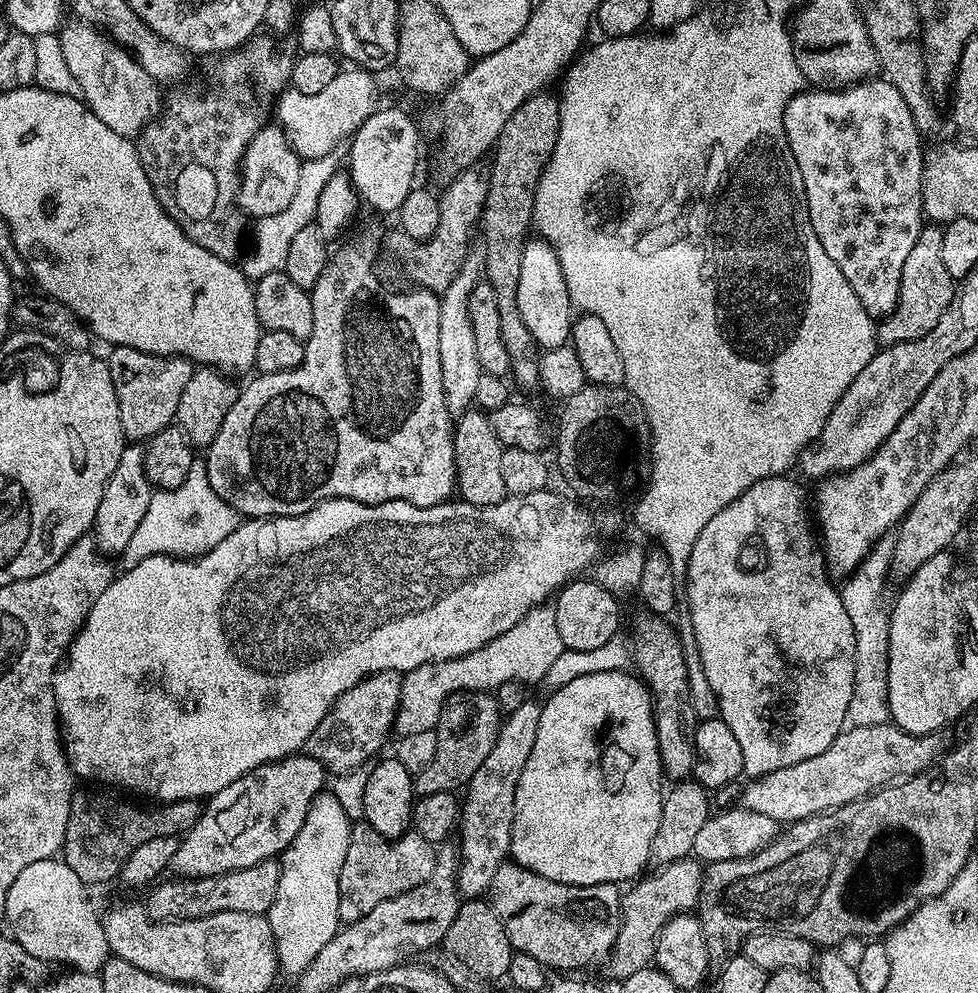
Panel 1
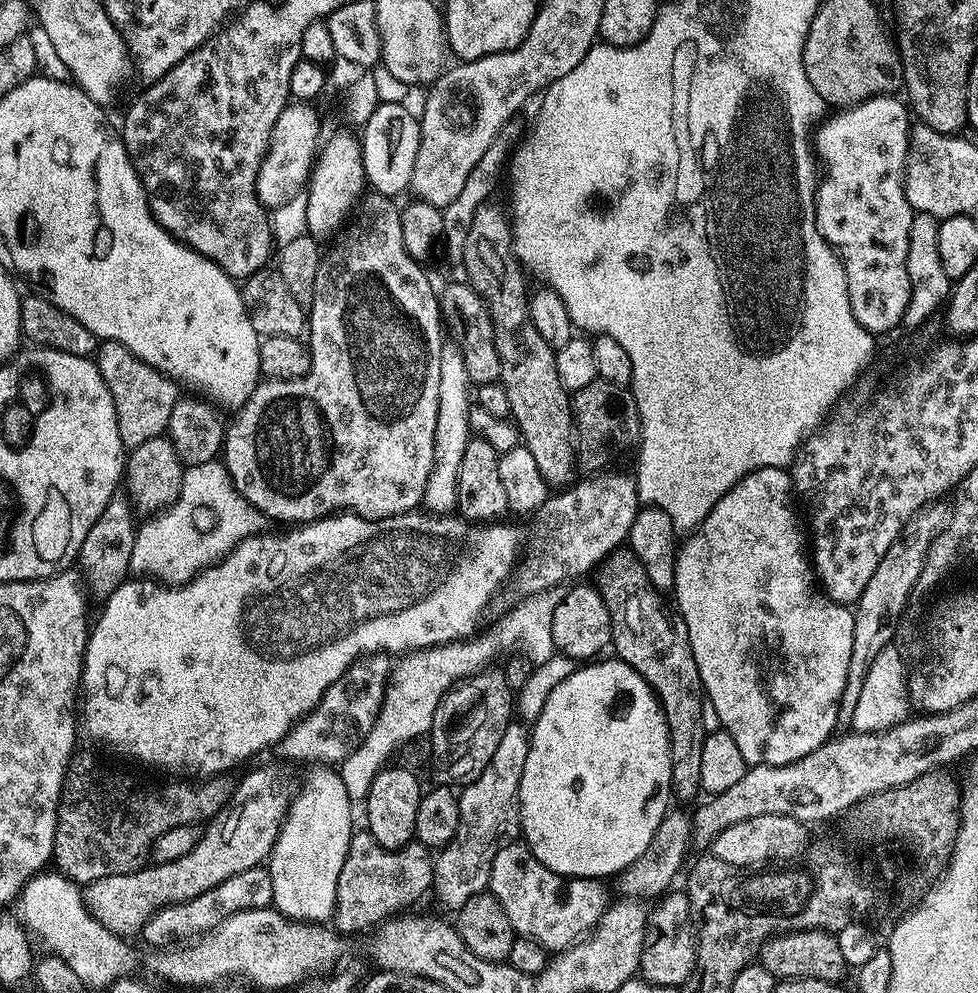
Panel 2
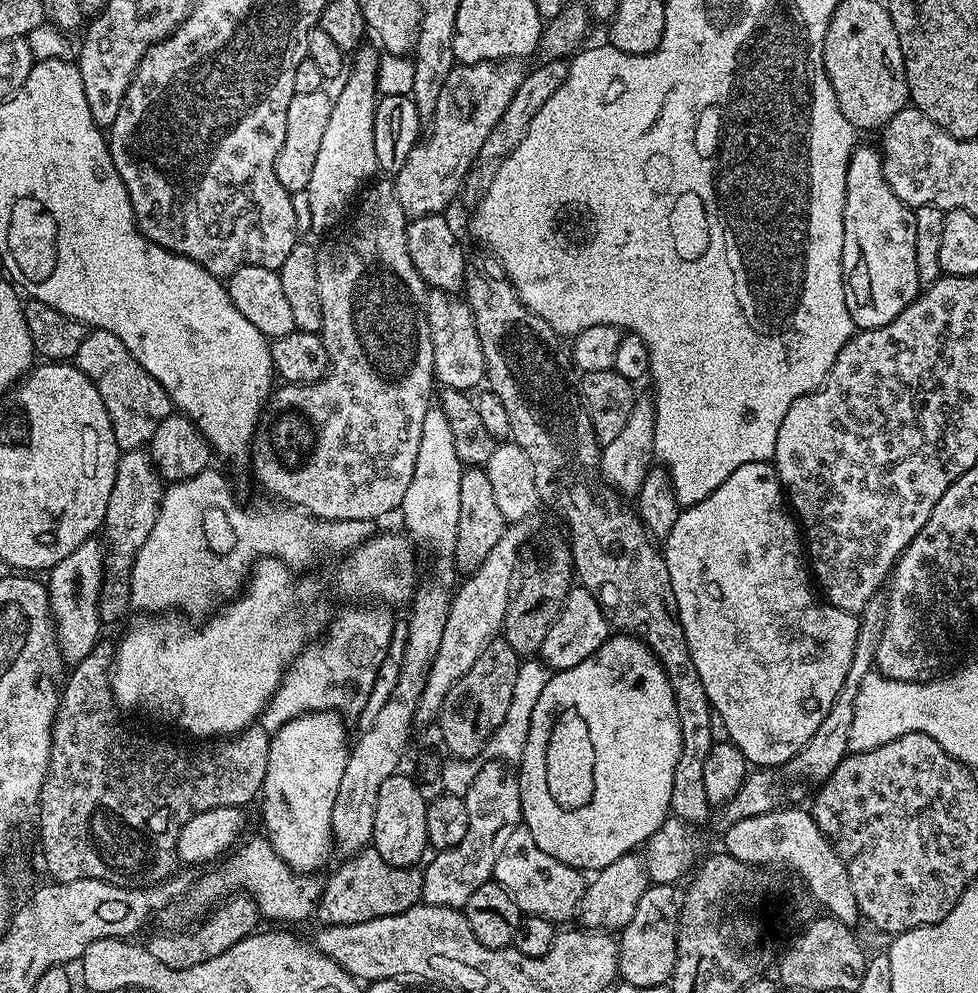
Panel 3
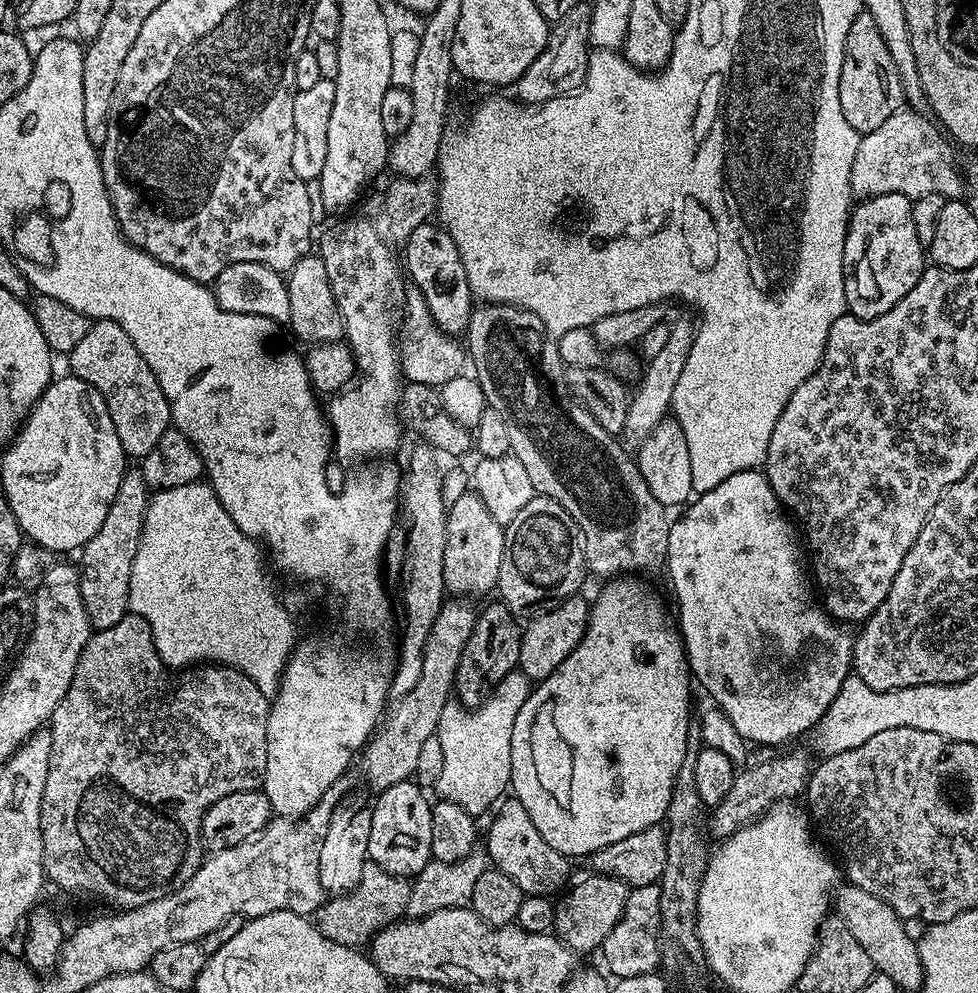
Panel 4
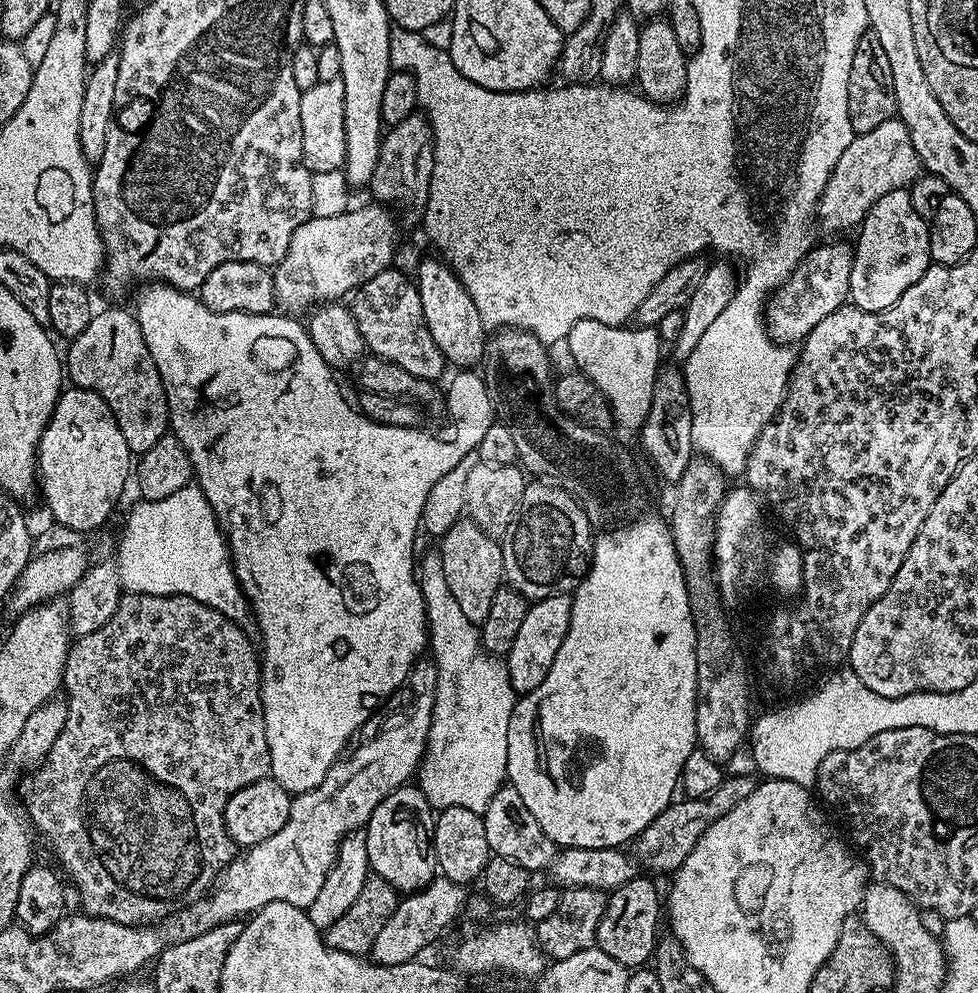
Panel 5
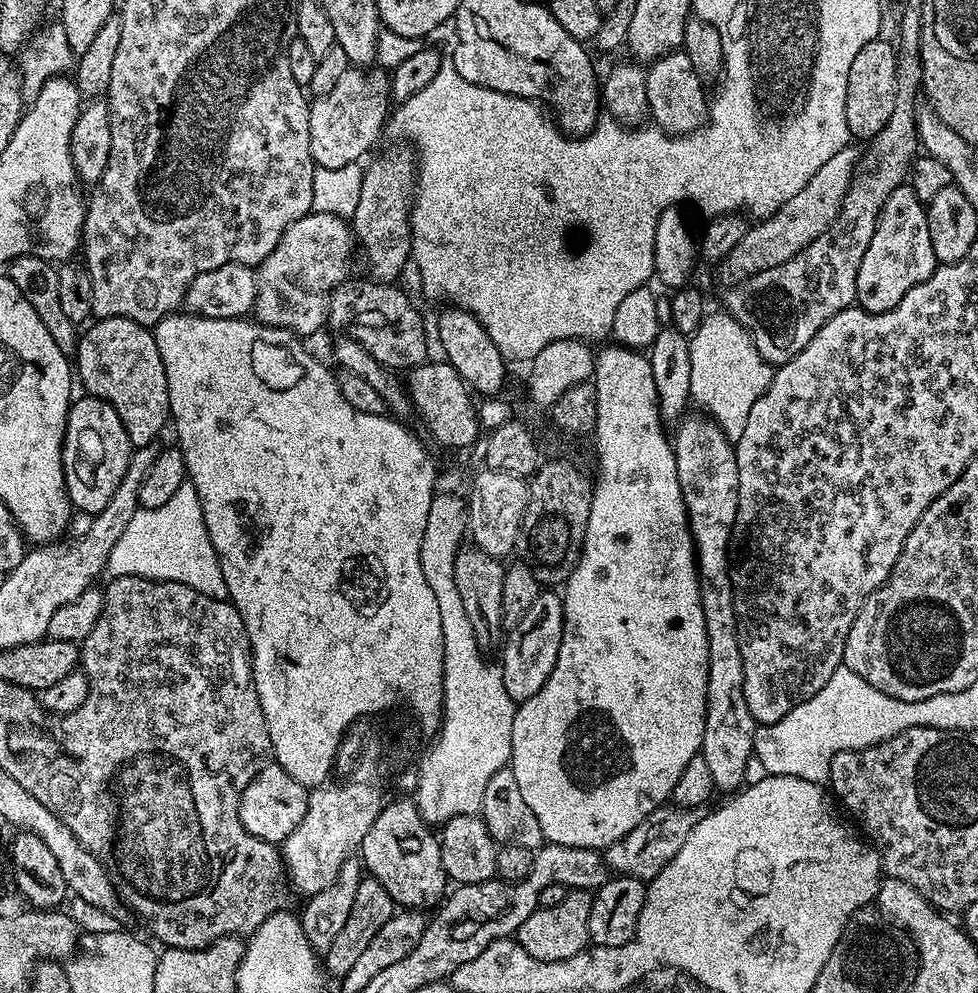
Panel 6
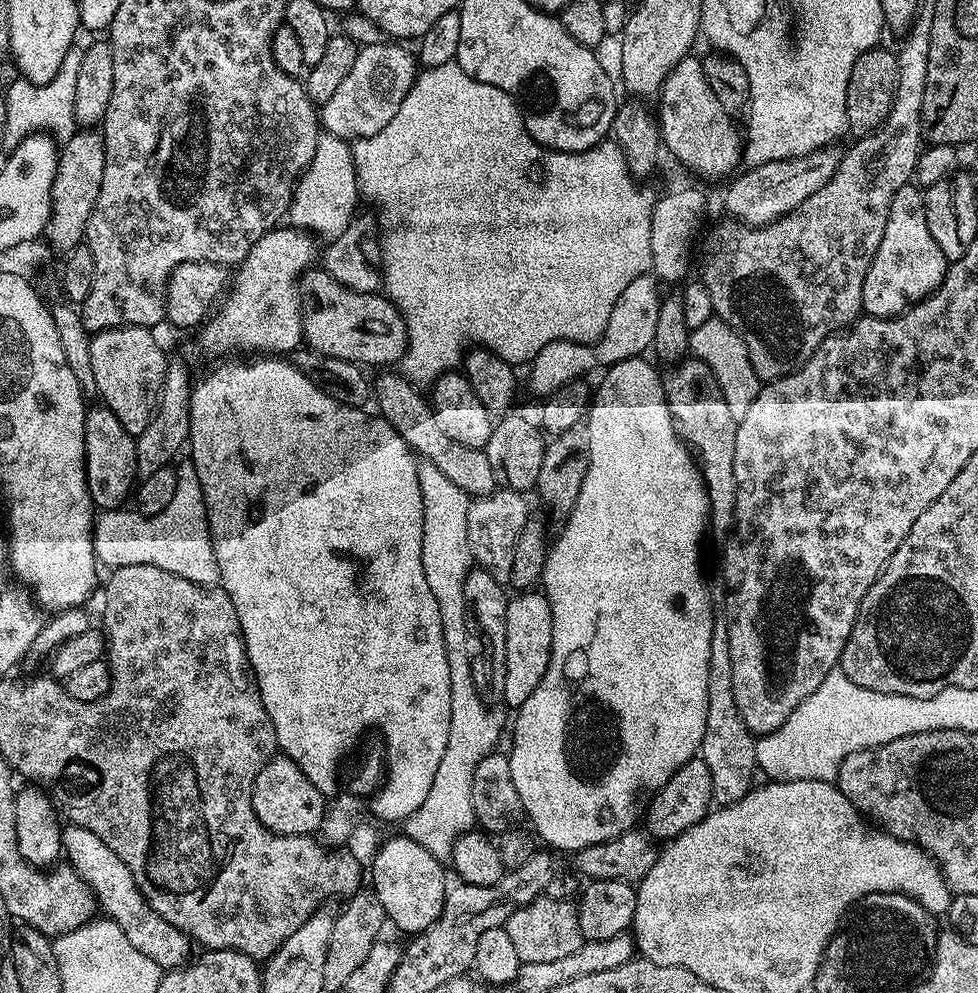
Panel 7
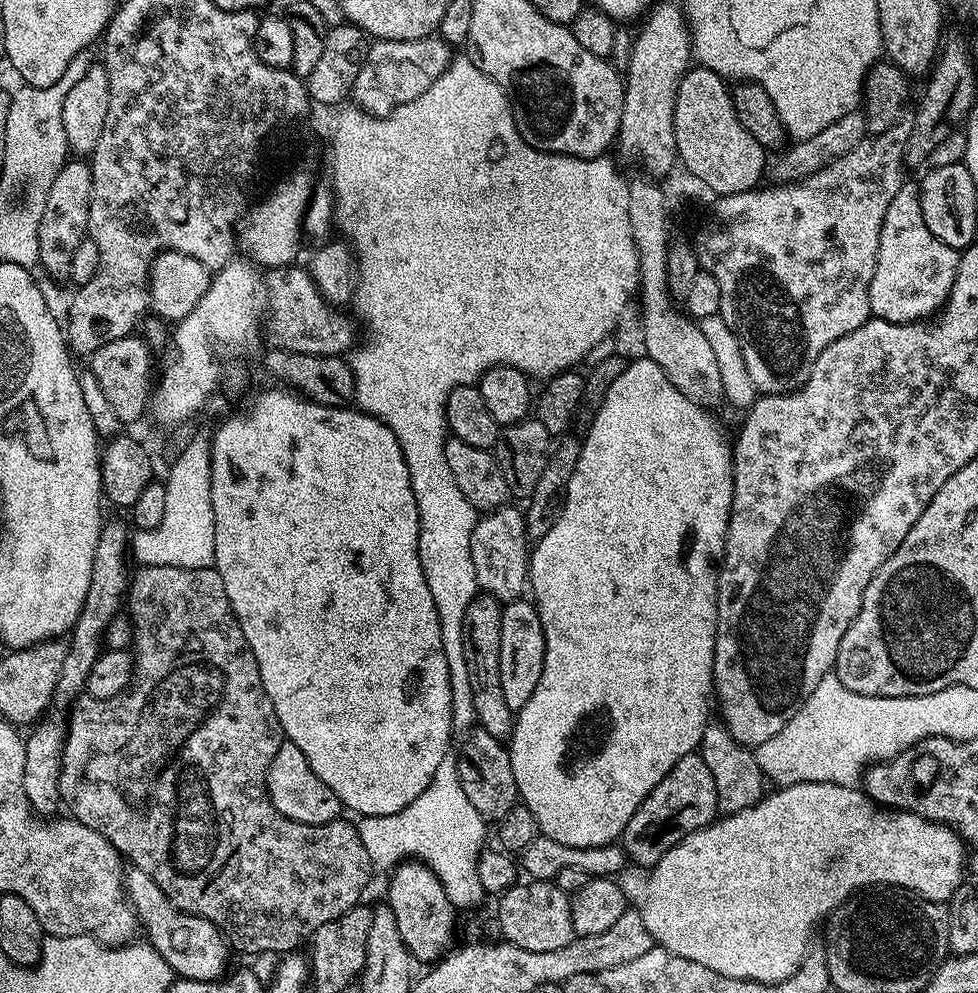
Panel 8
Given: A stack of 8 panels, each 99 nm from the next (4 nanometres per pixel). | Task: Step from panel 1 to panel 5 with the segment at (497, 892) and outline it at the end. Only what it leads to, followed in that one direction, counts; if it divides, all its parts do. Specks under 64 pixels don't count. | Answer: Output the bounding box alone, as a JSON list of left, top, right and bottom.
[482,782,558,874]

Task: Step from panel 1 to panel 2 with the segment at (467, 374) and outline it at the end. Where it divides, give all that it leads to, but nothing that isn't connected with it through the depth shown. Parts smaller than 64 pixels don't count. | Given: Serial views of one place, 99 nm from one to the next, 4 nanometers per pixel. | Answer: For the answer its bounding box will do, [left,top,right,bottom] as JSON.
[422,343,470,514]

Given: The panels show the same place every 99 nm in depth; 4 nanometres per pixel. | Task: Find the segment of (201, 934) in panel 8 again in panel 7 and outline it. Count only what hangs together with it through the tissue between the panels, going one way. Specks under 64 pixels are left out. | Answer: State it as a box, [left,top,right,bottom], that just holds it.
[60,822,193,970]

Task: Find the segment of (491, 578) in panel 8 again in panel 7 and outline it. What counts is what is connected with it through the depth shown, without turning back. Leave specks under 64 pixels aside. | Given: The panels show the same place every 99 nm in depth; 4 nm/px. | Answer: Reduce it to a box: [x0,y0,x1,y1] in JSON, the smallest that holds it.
[466,486,530,581]

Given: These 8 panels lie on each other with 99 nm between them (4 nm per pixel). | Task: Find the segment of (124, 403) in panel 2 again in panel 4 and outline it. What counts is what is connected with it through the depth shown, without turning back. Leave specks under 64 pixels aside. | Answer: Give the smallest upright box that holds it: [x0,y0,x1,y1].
[66,320,172,458]

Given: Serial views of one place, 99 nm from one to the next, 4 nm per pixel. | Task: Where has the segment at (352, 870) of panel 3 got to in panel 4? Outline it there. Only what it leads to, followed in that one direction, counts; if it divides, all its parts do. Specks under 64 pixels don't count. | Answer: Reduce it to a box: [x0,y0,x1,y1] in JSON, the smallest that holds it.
[314,862,412,949]

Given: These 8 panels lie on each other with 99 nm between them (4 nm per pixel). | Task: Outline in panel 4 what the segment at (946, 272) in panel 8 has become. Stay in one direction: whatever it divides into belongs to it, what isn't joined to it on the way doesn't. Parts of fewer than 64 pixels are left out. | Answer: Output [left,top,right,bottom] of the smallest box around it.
[844,194,926,320]

